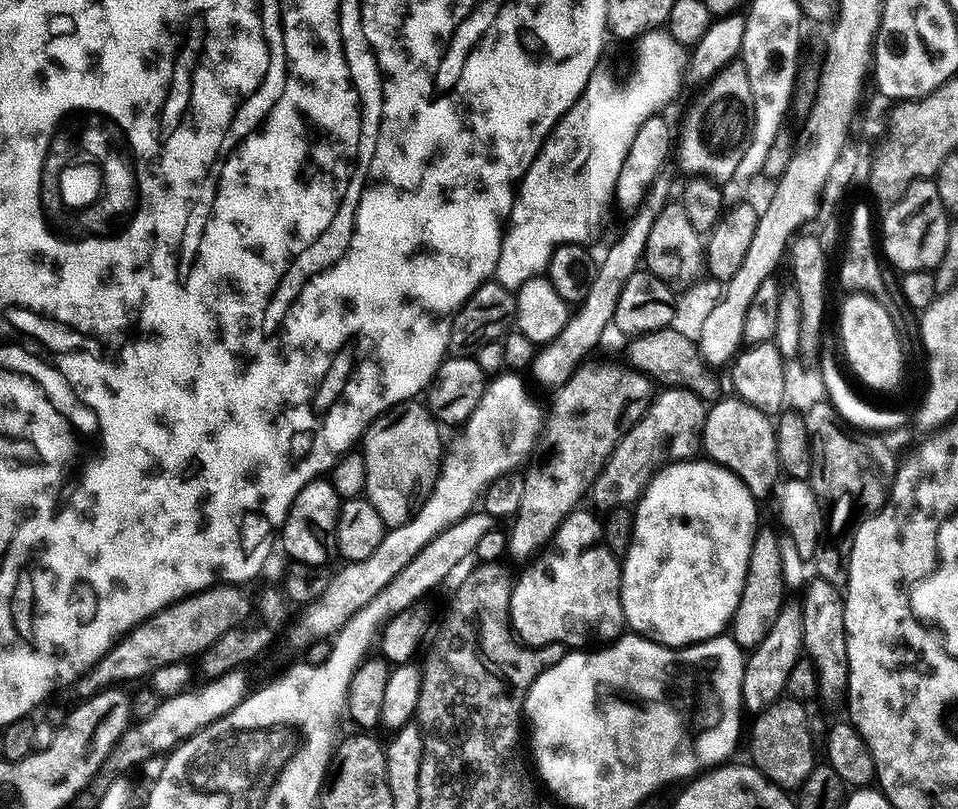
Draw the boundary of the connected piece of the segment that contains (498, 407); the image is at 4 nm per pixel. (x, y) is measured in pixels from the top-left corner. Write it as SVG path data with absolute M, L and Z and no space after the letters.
M508 370L496 374L484 385L484 393L478 406L459 429L460 437L453 442L450 451L443 457L440 476L434 482L434 490L416 514L397 528L389 528L384 533L378 550L370 558L353 560L343 565L344 569L333 575L324 593L314 602L316 626L320 630L339 631L339 628L354 615L426 542L438 538L442 530L454 526L463 516L468 515L481 503L484 492L499 476L523 469L533 459L532 451L541 443L546 425L545 409L536 405L530 389L524 385L523 375Z

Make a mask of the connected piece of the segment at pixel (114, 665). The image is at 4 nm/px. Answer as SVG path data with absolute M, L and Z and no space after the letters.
M213 586L204 592L195 592L193 596L175 600L170 606L158 610L158 614L146 618L137 628L131 628L128 633L119 637L110 651L94 667L89 668L83 676L76 679L75 699L77 701L88 700L91 696L96 696L99 692L104 691L105 688L123 685L125 683L123 680L140 680L143 676L145 679L151 677L152 672L158 670L158 666L170 666L170 662L188 660L193 658L192 656L199 657L207 652L214 646L214 642L218 642L218 638L222 638L222 634L226 634L226 630L241 624L248 615L250 611L249 601L244 601L244 596L240 592L243 591L236 586Z

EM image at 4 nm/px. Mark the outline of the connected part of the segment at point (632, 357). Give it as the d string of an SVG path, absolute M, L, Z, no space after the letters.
M676 326L631 337L627 343L627 367L639 372L642 376L648 377L657 385L663 386L665 389L685 388L705 402L715 401L719 397L718 382L708 374L709 369L700 358L697 341L693 337L691 340L686 333L679 332Z

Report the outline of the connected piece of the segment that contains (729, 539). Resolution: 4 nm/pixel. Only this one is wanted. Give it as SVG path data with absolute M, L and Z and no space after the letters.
M707 458L684 459L679 463L671 463L661 468L640 497L634 508L634 534L632 544L622 557L620 570L620 597L624 611L624 623L633 633L639 634L649 640L657 640L668 648L682 648L689 644L700 644L703 640L714 639L721 635L731 625L734 610L738 610L738 602L742 598L742 586L746 582L746 570L750 562L750 550L754 546L756 529L757 497L750 494L750 490L730 470L713 464Z

